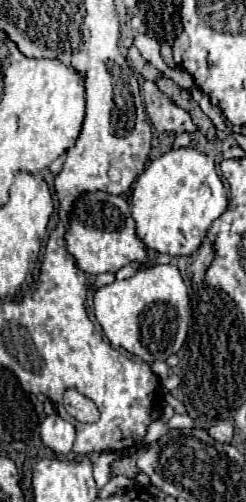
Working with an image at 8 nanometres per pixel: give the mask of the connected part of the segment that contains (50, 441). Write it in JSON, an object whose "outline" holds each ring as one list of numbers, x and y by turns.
{"outline":[[58,414,46,416,40,426,40,438,44,446,54,450,56,454,68,454,74,444,74,426,62,420]]}

